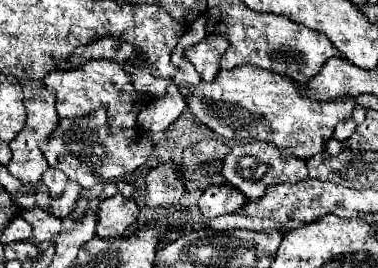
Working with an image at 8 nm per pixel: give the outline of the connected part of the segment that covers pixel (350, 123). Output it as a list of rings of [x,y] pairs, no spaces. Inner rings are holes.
[[[351,117],[345,121],[339,121],[335,127],[335,139],[339,139],[339,141],[349,139],[353,135],[353,131],[355,131],[355,121]],[[347,131],[351,131],[351,133],[347,133]]]

